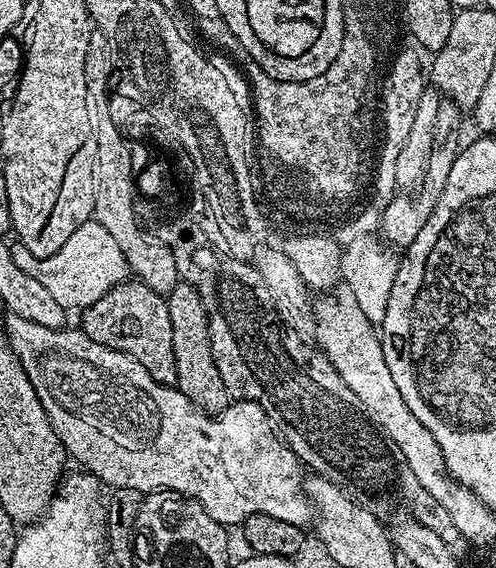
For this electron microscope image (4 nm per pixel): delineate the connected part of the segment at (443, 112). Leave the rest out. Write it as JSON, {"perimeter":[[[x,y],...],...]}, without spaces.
{"perimeter":[[[442,98],[440,107],[436,111],[434,136],[431,145],[431,155],[427,161],[427,169],[423,173],[422,183],[414,190],[413,196],[415,201],[408,201],[408,196],[397,195],[401,197],[395,198],[387,208],[385,206],[381,211],[381,225],[385,236],[390,237],[395,244],[400,247],[407,247],[411,244],[415,237],[419,235],[419,231],[423,227],[423,223],[427,223],[430,218],[431,211],[435,209],[436,203],[439,201],[439,195],[443,195],[443,190],[447,185],[447,178],[451,175],[451,166],[455,163],[455,159],[461,150],[461,142],[459,143],[459,133],[461,131],[461,117],[463,111],[458,108],[457,104],[449,98]]]}

